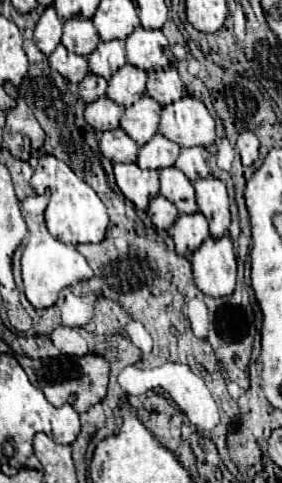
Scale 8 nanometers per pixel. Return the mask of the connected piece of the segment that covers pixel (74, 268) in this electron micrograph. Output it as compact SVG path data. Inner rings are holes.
M28 196L26 200L20 202L28 226L28 244L24 246L22 252L22 280L24 280L24 294L34 308L48 308L56 304L62 288L70 286L72 282L92 278L92 268L88 266L86 258L72 244L64 244L50 236L44 224L46 204L48 196Z

